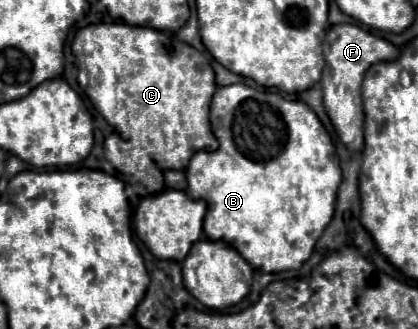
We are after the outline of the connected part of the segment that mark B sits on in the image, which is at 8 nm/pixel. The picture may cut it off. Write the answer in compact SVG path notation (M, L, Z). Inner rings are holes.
M248 85L218 87L210 105L210 121L220 147L212 155L194 155L186 169L186 193L208 203L206 237L236 247L254 269L264 273L300 269L334 215L336 191L342 179L328 131L306 103L282 99L278 93L274 101L272 91L256 91Z

